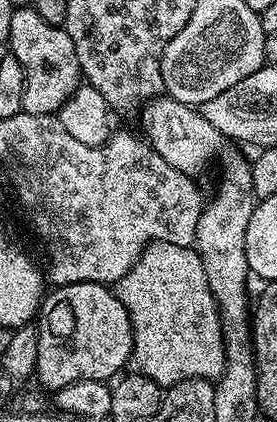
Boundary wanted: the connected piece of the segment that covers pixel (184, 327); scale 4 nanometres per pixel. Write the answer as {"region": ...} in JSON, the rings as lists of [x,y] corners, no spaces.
{"region":[[[153,241],[128,275],[118,280],[116,292],[132,323],[134,346],[130,360],[137,372],[163,387],[193,377],[221,378],[226,366],[222,316],[218,314],[218,304],[208,287],[208,275],[204,275],[197,249]]]}

